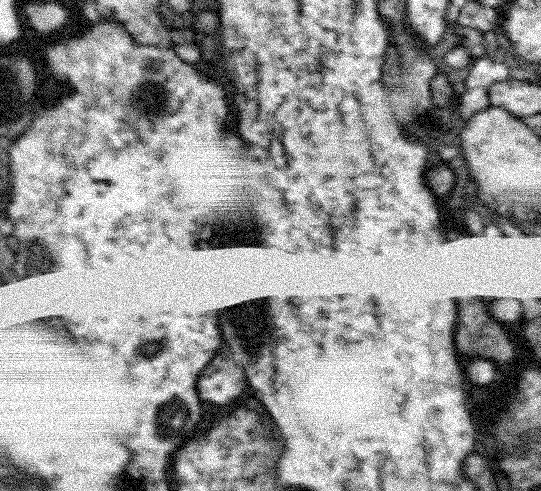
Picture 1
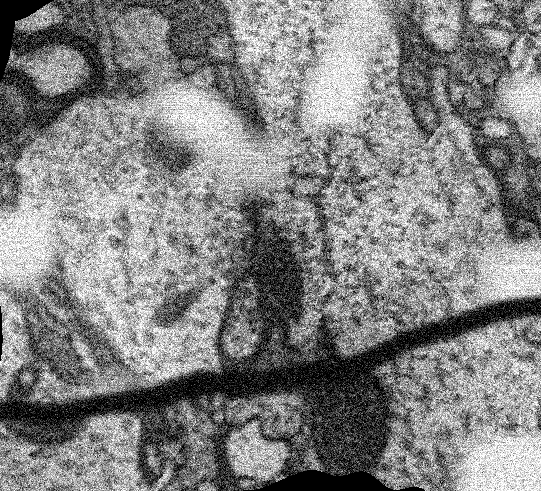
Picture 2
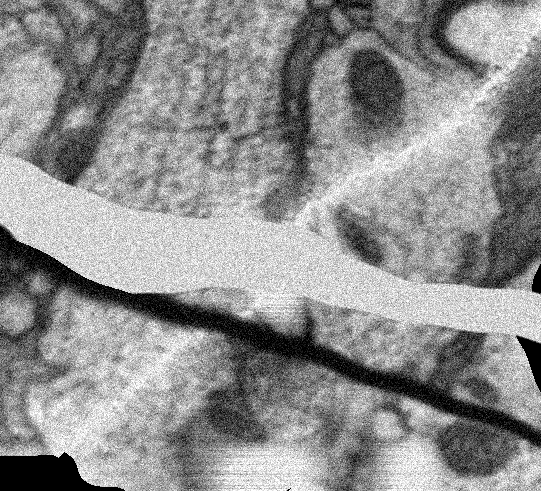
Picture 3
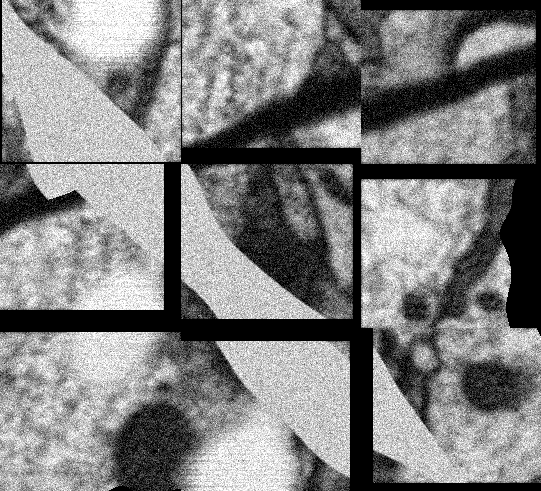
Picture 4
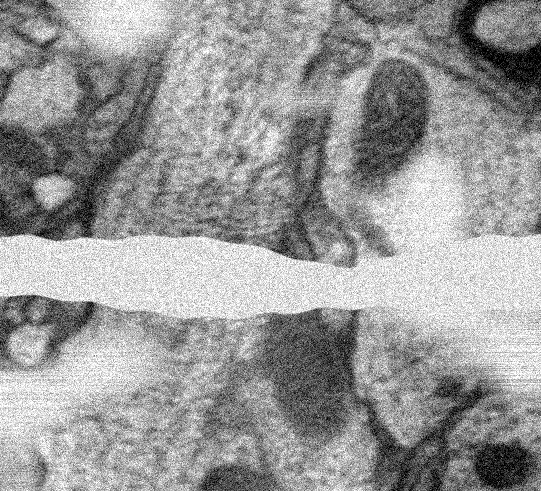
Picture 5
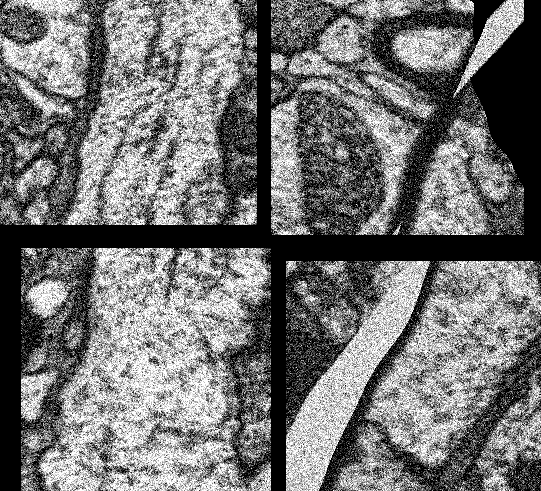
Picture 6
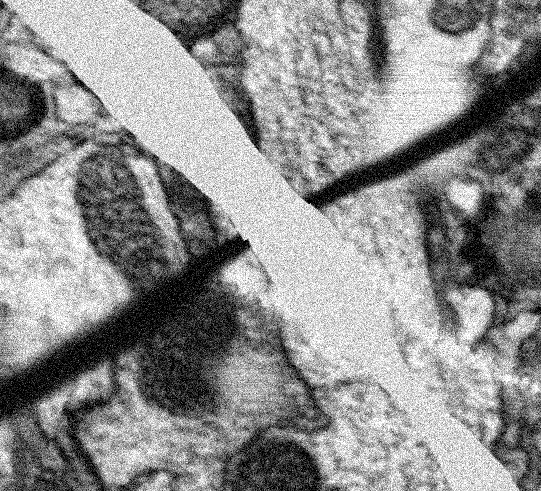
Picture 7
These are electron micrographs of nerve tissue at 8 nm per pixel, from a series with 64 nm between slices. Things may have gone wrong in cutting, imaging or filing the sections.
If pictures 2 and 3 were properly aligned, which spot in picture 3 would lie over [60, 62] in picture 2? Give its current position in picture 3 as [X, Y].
[478, 26]

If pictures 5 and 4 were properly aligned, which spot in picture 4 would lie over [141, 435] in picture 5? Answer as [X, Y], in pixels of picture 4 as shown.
[51, 387]

